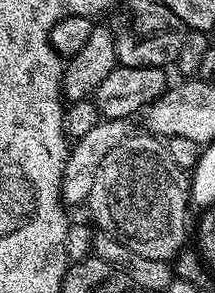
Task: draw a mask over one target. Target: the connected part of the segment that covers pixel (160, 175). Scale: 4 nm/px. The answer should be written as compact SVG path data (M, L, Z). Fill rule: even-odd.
M136 133L125 139L97 168L97 180L93 180L93 192L89 199L94 225L104 234L111 234L125 248L137 252L140 256L149 256L149 260L171 260L188 245L187 225L191 222L191 183L188 171L177 168L173 156L169 156L166 145L158 137L146 133Z

